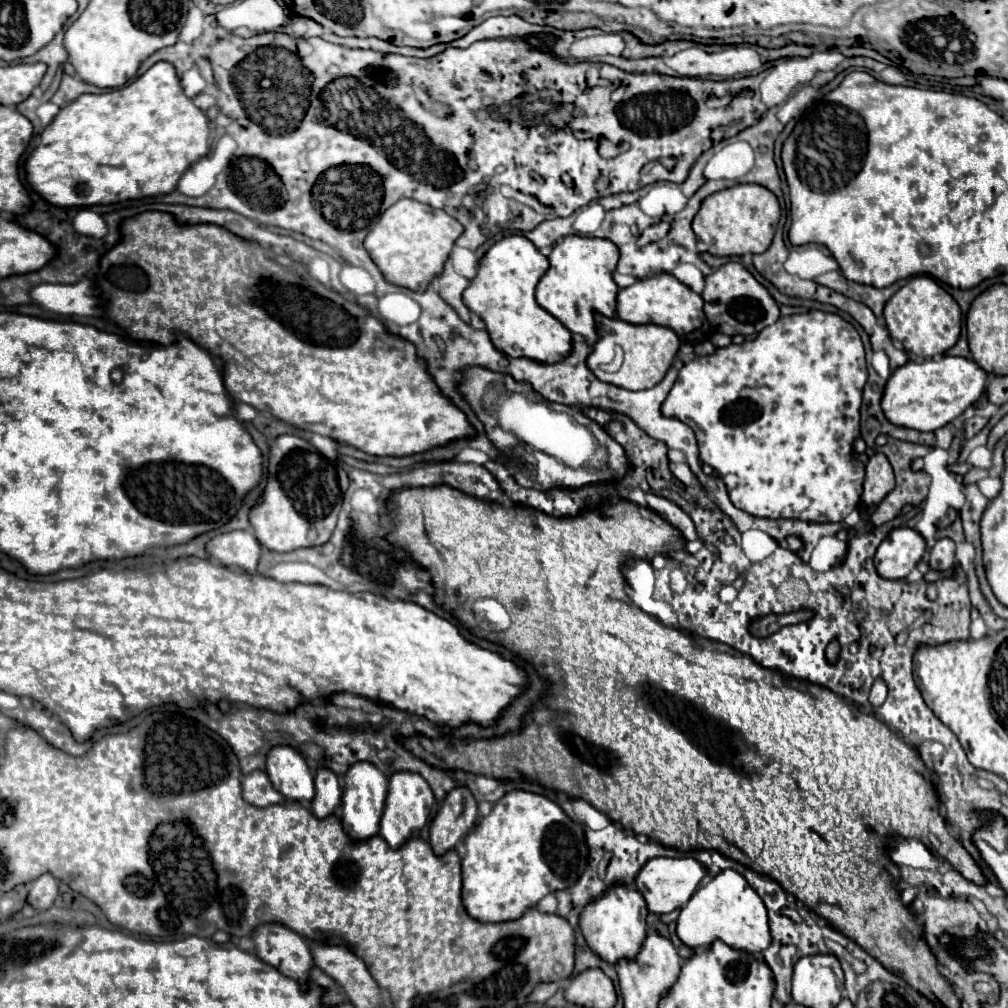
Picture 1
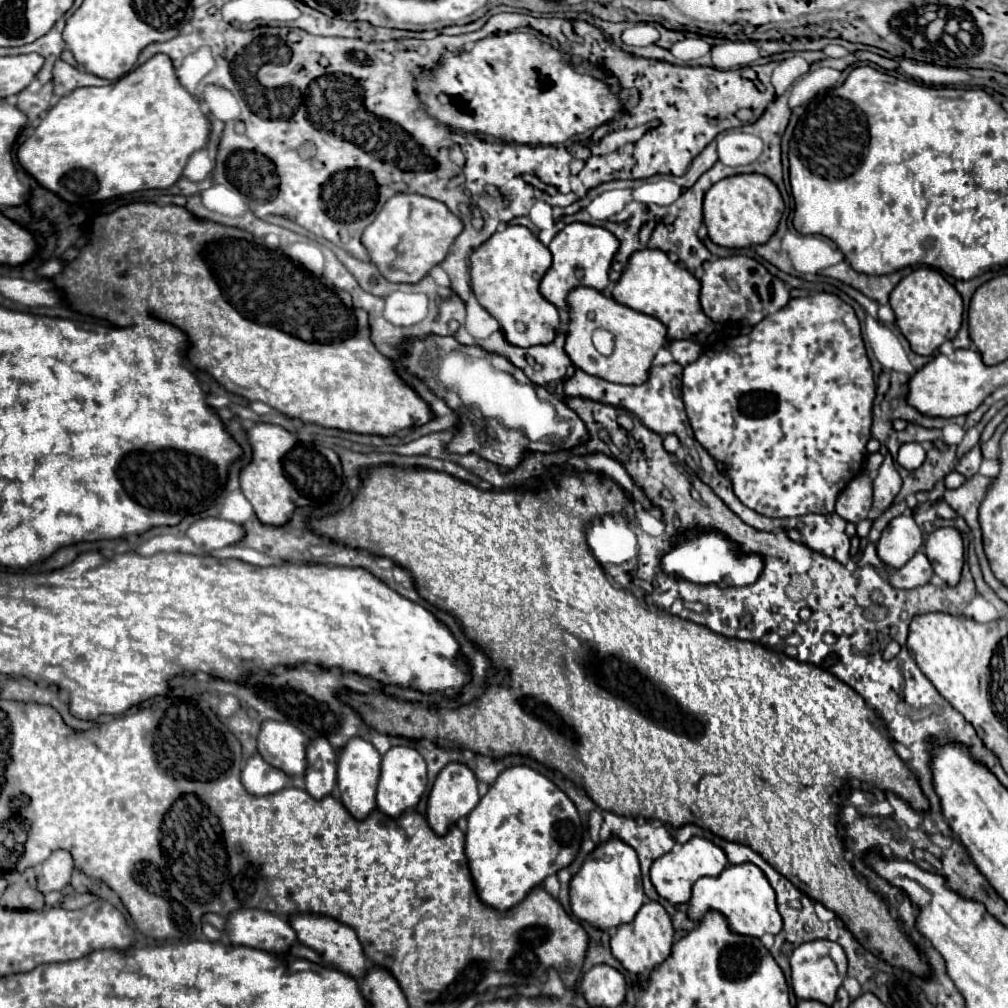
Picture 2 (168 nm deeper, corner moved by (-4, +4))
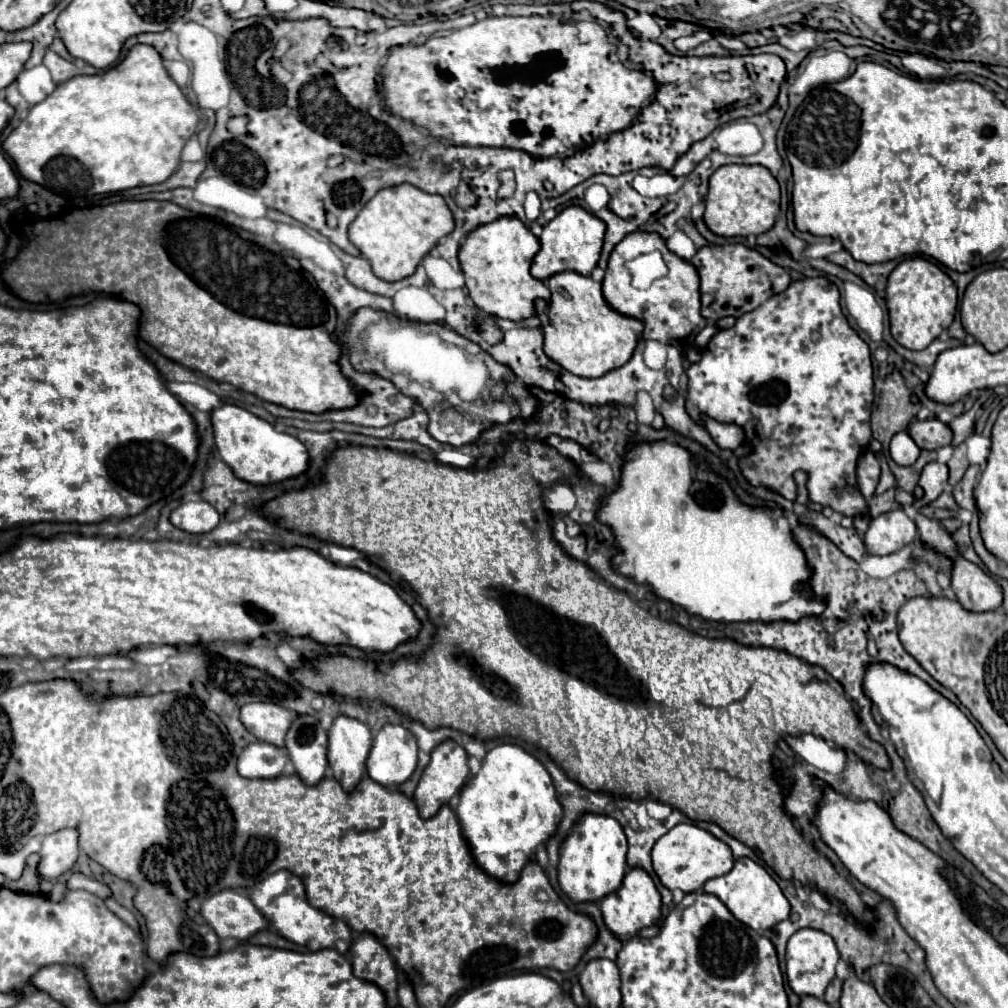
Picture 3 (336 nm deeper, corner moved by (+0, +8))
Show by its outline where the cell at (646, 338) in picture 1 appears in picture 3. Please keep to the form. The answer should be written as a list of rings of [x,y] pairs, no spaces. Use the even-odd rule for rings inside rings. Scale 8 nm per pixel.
[[[561,272],[547,280],[547,288],[553,300],[549,304],[537,300],[535,306],[545,336],[543,350],[553,362],[575,376],[599,378],[631,360],[643,336],[643,322],[615,312],[605,302],[599,282],[577,272]]]

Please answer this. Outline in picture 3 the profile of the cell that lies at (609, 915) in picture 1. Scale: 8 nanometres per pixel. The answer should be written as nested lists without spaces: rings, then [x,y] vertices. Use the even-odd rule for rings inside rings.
[[[585,814],[561,846],[559,886],[575,904],[599,902],[607,892],[615,892],[623,884],[623,872],[627,868],[627,838],[621,824],[605,814]]]

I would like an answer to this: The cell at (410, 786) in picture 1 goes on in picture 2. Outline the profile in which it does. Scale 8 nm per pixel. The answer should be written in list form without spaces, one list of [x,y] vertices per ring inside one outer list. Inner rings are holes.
[[[391,746],[381,760],[381,776],[377,786],[377,808],[387,816],[399,816],[415,808],[427,786],[427,768],[423,756],[411,746]]]

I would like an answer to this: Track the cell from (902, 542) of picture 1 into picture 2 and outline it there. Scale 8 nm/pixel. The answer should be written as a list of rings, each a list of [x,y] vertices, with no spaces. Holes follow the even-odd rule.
[[[911,516],[893,518],[877,542],[877,556],[891,568],[901,568],[923,546],[923,532]]]

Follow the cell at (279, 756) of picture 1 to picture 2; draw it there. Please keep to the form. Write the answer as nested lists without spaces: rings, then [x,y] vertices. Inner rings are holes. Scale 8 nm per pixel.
[[[263,720],[257,736],[259,754],[275,768],[283,768],[289,776],[303,776],[305,772],[305,736],[291,722]]]

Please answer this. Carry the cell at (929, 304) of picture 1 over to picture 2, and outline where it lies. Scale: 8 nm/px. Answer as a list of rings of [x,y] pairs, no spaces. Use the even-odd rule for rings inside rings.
[[[915,268],[891,292],[891,308],[901,334],[911,344],[911,350],[921,356],[931,356],[945,340],[953,340],[963,318],[963,300],[959,292],[935,268]]]

